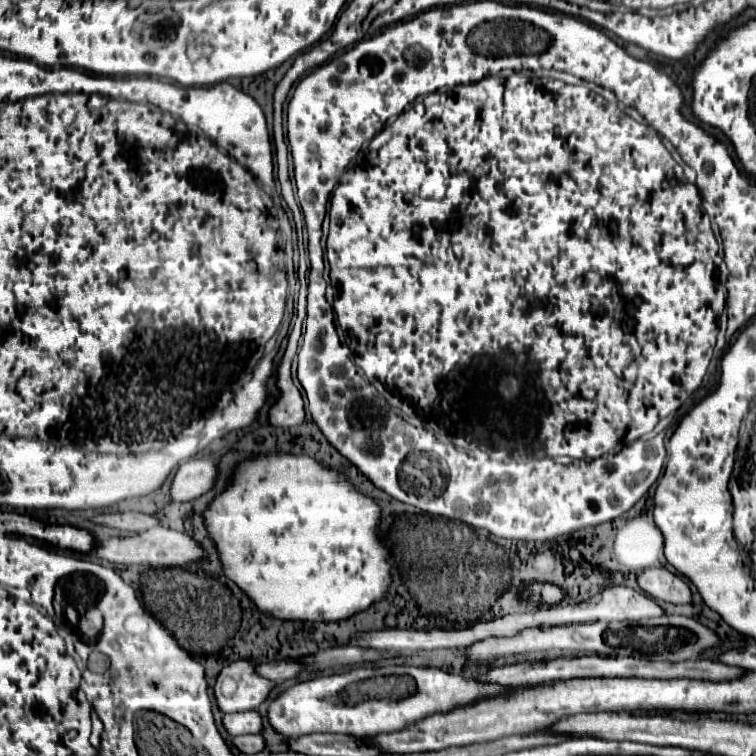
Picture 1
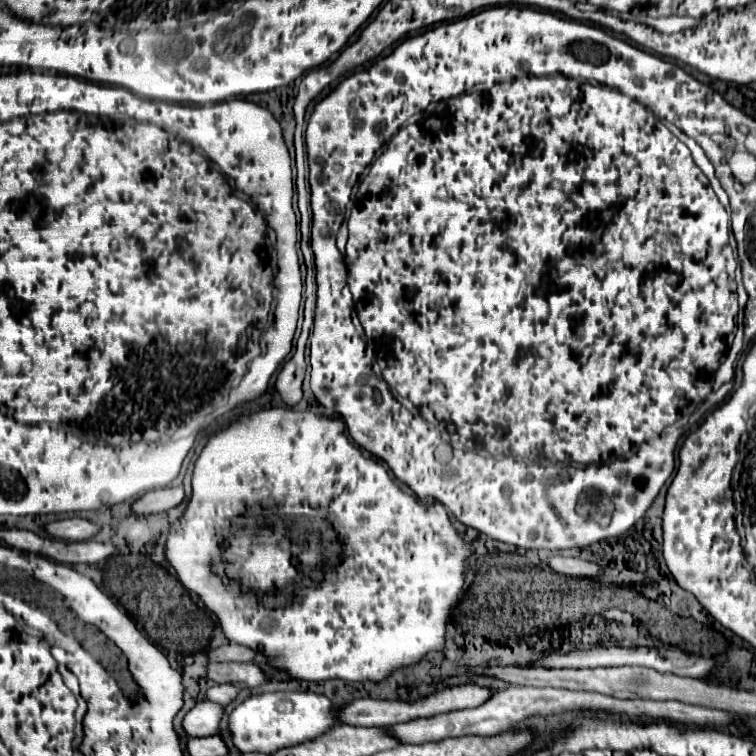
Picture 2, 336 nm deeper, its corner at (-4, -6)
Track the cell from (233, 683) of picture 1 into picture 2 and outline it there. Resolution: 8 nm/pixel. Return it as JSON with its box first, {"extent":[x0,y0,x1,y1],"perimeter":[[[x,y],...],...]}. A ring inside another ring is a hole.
{"extent":[184,699,224,737],"perimeter":[[[204,699],[184,717],[184,729],[190,737],[214,735],[220,729],[222,715],[224,715],[224,707],[220,703]]]}

